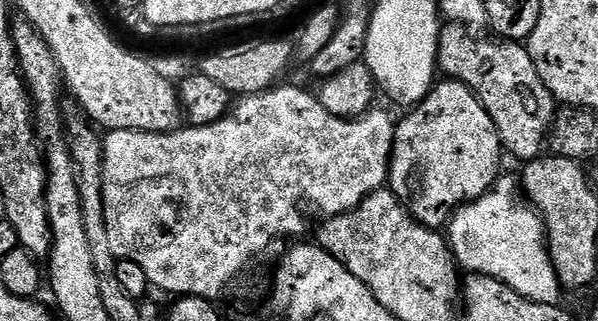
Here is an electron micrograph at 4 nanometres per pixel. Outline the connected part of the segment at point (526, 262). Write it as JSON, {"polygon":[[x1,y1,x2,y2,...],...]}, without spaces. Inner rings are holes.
{"polygon":[[507,175,499,176,493,187,484,196,475,201,468,201,448,222,448,244,454,252,454,260,467,274,479,273,485,277,496,279,512,291,524,295,524,299,532,299,536,303,545,305,559,304,563,299,564,290,558,282,554,264,550,258,550,247,546,243,546,225,542,215,526,200,519,182]]}

